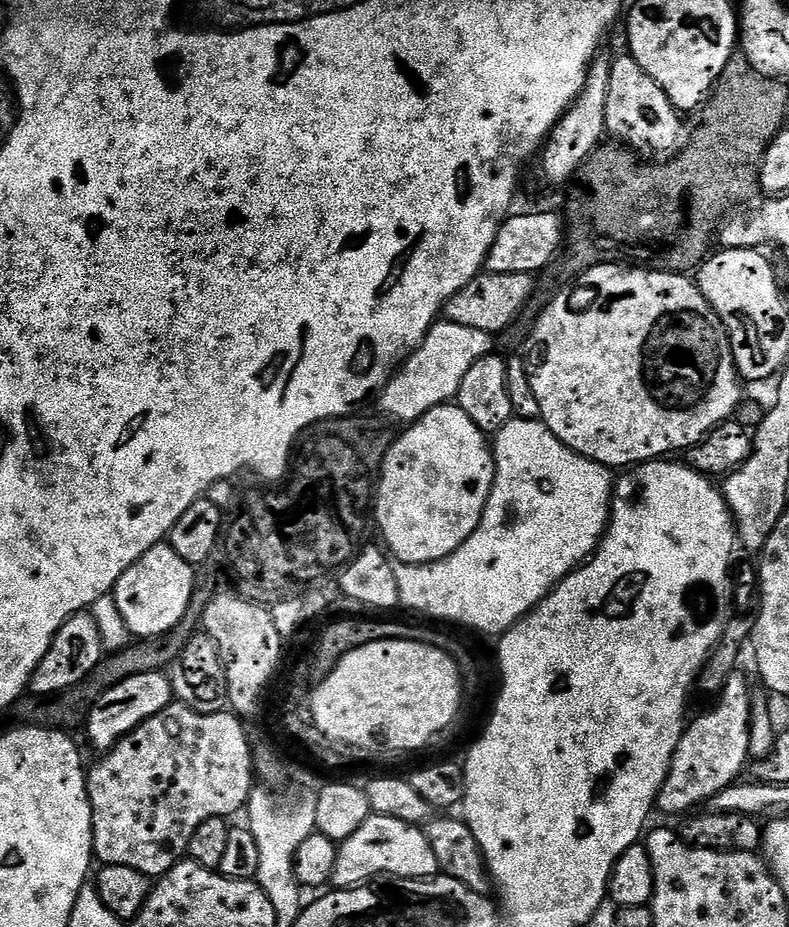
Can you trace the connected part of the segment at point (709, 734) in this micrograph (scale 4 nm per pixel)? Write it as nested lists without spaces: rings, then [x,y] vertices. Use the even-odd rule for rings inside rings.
[[[740,675],[729,676],[722,689],[724,701],[713,712],[698,717],[693,724],[691,721],[685,727],[670,770],[666,774],[666,782],[662,786],[660,797],[656,800],[656,808],[664,811],[666,815],[691,813],[707,805],[723,788],[728,788],[741,779],[740,771],[743,770],[744,763],[746,768],[750,760],[748,751],[753,689],[748,688],[747,678]]]

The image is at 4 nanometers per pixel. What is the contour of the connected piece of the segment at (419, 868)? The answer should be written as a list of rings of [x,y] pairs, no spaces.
[[[370,815],[350,838],[339,845],[338,862],[334,866],[331,887],[359,888],[377,878],[399,878],[402,880],[426,880],[440,872],[438,858],[428,841],[427,831],[415,824],[398,822],[393,816]]]

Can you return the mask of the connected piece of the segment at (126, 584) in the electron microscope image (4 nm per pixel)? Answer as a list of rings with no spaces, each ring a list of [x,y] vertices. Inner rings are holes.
[[[167,542],[156,544],[134,566],[118,578],[114,595],[126,626],[136,638],[155,638],[172,631],[190,606],[190,598],[198,583],[193,565],[187,564],[178,554],[174,554],[172,545]]]

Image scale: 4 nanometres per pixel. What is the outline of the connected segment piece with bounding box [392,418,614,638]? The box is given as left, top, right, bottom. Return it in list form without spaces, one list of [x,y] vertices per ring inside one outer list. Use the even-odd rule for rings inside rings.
[[[513,418],[506,422],[494,436],[494,459],[496,477],[474,534],[470,534],[454,554],[433,564],[403,564],[393,559],[392,569],[394,578],[398,578],[400,603],[405,609],[408,607],[412,612],[421,612],[436,620],[453,620],[496,638],[546,599],[548,593],[585,563],[600,545],[608,531],[608,517],[612,515],[614,472],[570,450],[541,419]]]

